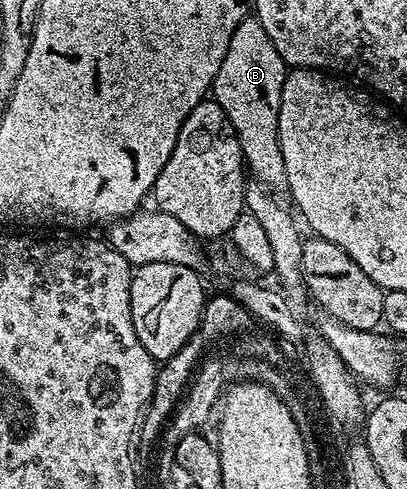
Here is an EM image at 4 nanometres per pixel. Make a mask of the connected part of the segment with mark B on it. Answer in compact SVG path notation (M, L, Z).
M248 17L236 25L236 33L232 33L232 41L228 41L228 53L224 53L224 61L220 61L220 69L214 78L212 99L227 114L228 121L234 126L242 157L253 178L265 187L280 189L286 187L286 170L284 169L284 153L278 136L278 114L280 113L280 97L284 89L284 81L288 74L288 64L276 53L276 45L264 33L264 25L260 25L257 17Z

